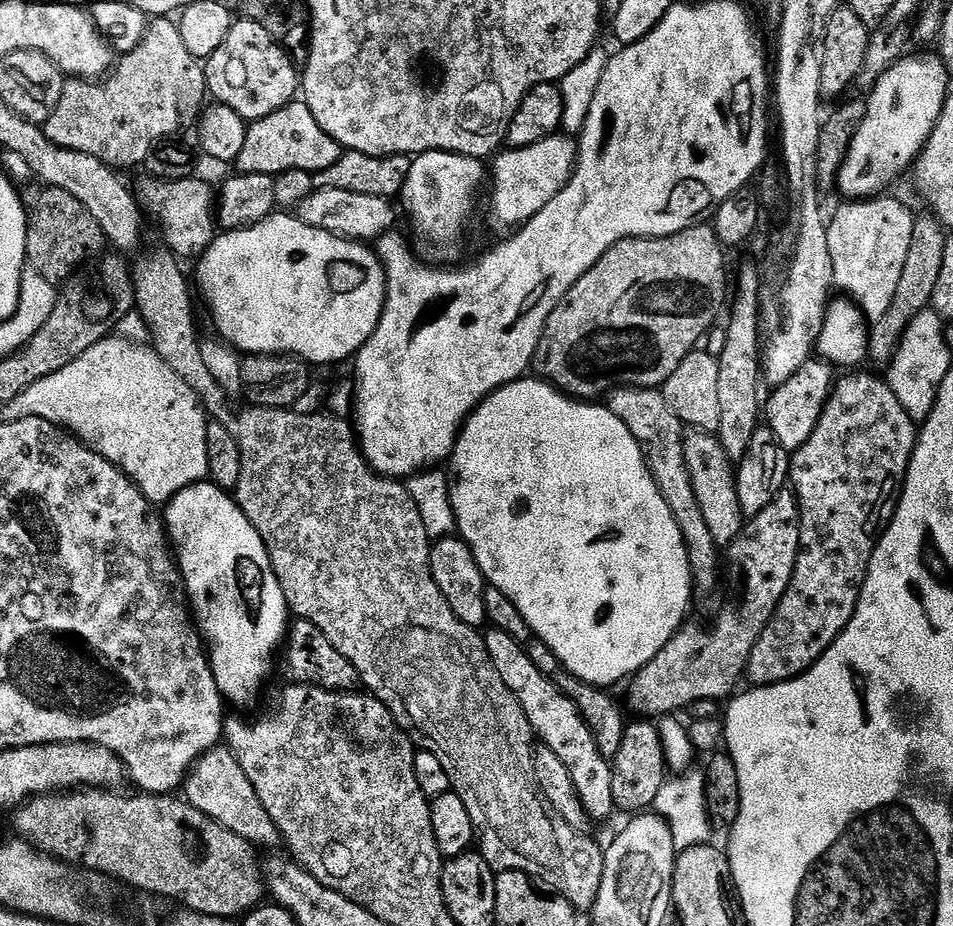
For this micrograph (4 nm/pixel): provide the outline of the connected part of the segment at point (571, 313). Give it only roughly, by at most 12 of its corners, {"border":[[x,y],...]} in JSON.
{"border":[[711,223],[620,240],[550,314],[534,372],[659,389],[730,300]]}

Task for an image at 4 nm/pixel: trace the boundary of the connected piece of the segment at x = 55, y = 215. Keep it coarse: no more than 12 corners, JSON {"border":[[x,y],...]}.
{"border":[[45,187],[28,213],[27,267],[60,286],[105,251],[94,215]]}

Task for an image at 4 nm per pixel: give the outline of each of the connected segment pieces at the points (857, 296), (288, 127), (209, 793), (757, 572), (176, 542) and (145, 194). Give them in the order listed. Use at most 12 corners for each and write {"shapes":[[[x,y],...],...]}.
{"shapes":[[[844,202],[827,221],[835,287],[869,321],[894,302],[914,212]],[[303,102],[247,125],[240,174],[317,173],[342,149]],[[227,746],[193,764],[182,796],[257,849],[278,826]],[[785,486],[727,545],[728,604],[685,622],[635,676],[640,718],[737,691],[794,578]],[[235,499],[162,512],[218,690],[248,704],[290,627]],[[144,178],[138,201],[181,261],[218,235],[204,180]]]}

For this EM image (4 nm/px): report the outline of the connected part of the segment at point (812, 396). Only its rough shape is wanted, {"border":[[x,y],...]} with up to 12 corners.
{"border":[[807,360],[762,408],[789,454],[814,434],[838,379]]}

